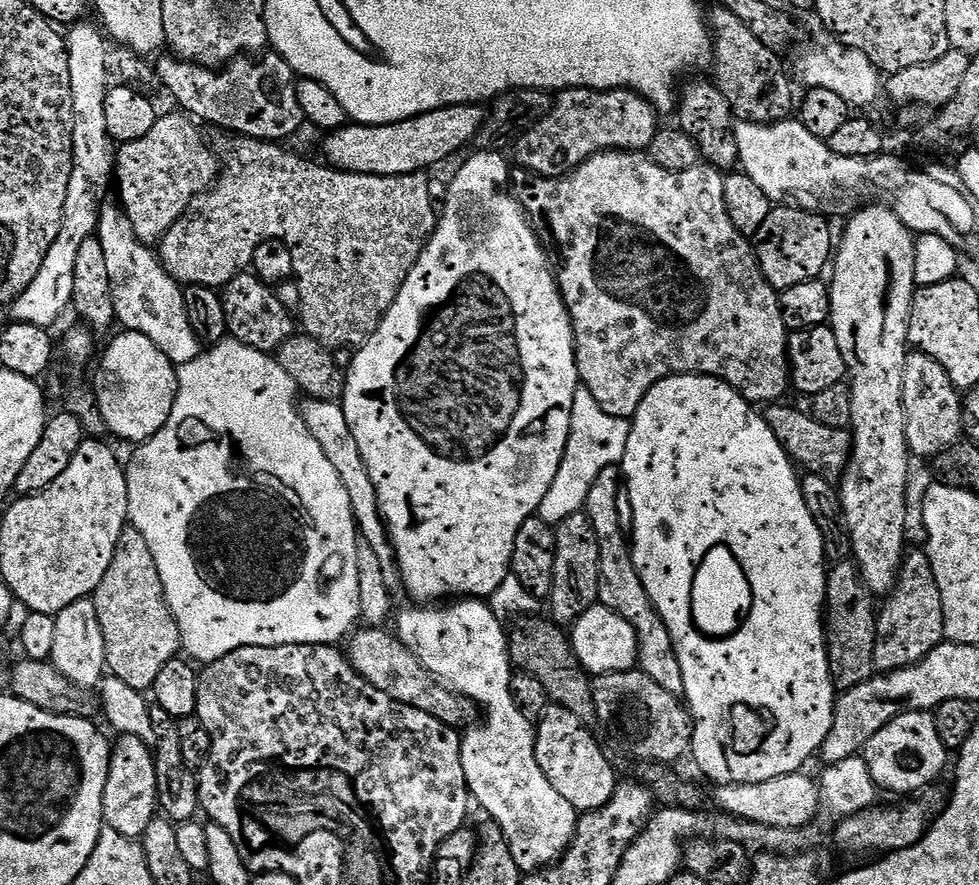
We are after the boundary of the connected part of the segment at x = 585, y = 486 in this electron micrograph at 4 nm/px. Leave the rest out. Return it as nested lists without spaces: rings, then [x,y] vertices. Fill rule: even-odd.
[[[583,386],[577,388],[570,414],[570,438],[566,442],[562,466],[558,466],[558,475],[554,477],[550,490],[546,490],[546,498],[542,498],[538,513],[540,519],[556,527],[566,522],[570,514],[583,512],[584,503],[590,494],[590,486],[594,486],[598,474],[602,474],[602,470],[607,468],[617,467],[623,461],[631,429],[629,421],[614,418],[614,414],[606,414],[598,398],[594,398],[590,390]]]

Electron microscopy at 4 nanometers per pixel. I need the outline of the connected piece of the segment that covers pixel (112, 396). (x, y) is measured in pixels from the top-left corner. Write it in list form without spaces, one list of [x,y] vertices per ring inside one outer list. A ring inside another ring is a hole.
[[[127,330],[119,334],[121,336],[109,342],[100,360],[94,391],[109,433],[120,440],[129,440],[132,446],[139,446],[166,426],[166,418],[170,418],[170,410],[174,410],[178,394],[177,365],[172,364],[150,338]]]

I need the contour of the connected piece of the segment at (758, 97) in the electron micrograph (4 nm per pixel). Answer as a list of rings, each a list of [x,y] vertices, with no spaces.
[[[719,6],[713,8],[713,12],[707,13],[706,19],[714,47],[714,82],[718,90],[726,94],[733,117],[755,124],[775,124],[778,120],[789,119],[794,112],[794,80],[789,69],[787,72],[780,61],[781,53],[777,49],[762,46],[762,42],[758,42],[758,38],[735,14],[730,14],[730,10]]]

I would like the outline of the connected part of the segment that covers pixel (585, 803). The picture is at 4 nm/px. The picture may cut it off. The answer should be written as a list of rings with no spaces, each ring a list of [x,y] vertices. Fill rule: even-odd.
[[[555,706],[545,710],[536,728],[536,757],[542,774],[550,778],[550,786],[554,786],[554,790],[558,790],[558,794],[562,794],[562,798],[566,798],[566,802],[580,814],[606,806],[606,802],[614,798],[618,783],[607,754],[600,749],[588,728],[591,727],[570,714],[570,710]]]

